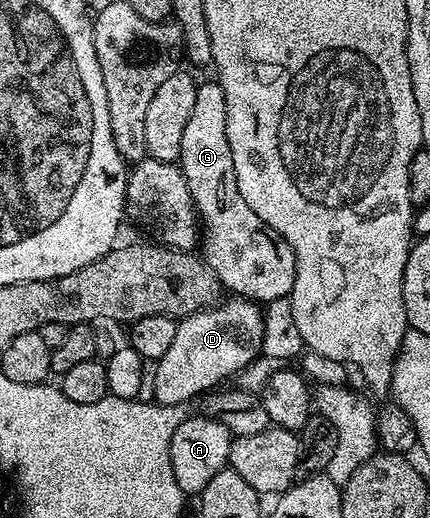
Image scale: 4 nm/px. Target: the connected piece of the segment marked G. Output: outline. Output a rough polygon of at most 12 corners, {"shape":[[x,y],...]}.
{"shape":[[202,80],[179,168],[230,294],[289,297],[295,255],[239,195],[227,99]]}

